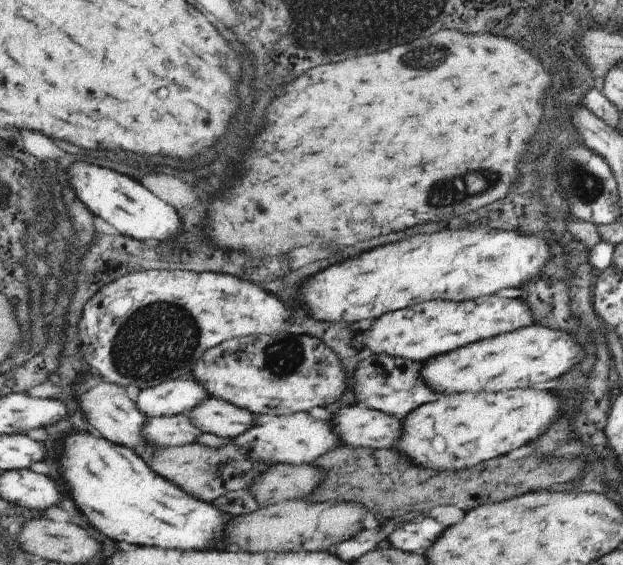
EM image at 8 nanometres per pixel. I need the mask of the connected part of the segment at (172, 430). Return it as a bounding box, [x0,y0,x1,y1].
[145,414,202,448]

